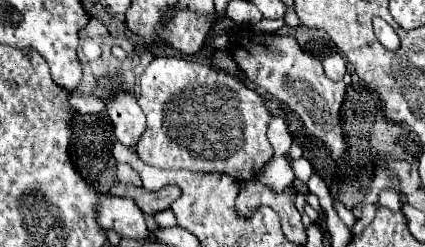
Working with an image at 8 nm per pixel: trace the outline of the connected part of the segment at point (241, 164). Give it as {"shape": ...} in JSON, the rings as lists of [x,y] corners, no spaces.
{"shape":[[[155,57],[143,71],[141,79],[139,79],[139,85],[141,85],[141,95],[139,95],[139,107],[143,109],[145,117],[147,117],[147,129],[143,133],[143,137],[139,139],[137,143],[137,155],[139,159],[145,163],[145,165],[151,165],[151,167],[159,167],[159,169],[189,169],[189,171],[201,171],[201,173],[225,173],[237,181],[249,181],[249,179],[255,179],[255,175],[259,173],[259,169],[273,157],[273,149],[271,149],[271,143],[267,141],[267,129],[269,129],[269,123],[273,119],[273,115],[269,113],[269,109],[265,107],[265,99],[245,87],[239,79],[223,73],[223,71],[215,71],[211,69],[207,63],[199,63],[199,61],[187,61],[183,57]]]}

